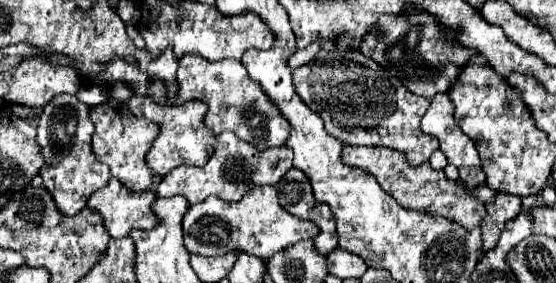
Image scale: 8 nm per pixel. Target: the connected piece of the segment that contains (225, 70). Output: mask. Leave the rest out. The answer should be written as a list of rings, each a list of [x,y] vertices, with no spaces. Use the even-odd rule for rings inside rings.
[[[183,55],[177,67],[177,83],[179,83],[179,89],[173,99],[167,97],[165,85],[161,85],[161,89],[155,91],[155,87],[149,83],[145,87],[145,95],[161,105],[175,105],[175,103],[185,103],[195,99],[203,101],[209,107],[203,121],[215,135],[223,131],[233,131],[237,137],[245,139],[259,151],[285,145],[291,131],[289,123],[283,119],[277,107],[273,107],[269,97],[261,91],[261,87],[249,79],[241,61],[233,61],[233,59],[207,61],[207,59],[201,59],[199,55]]]

